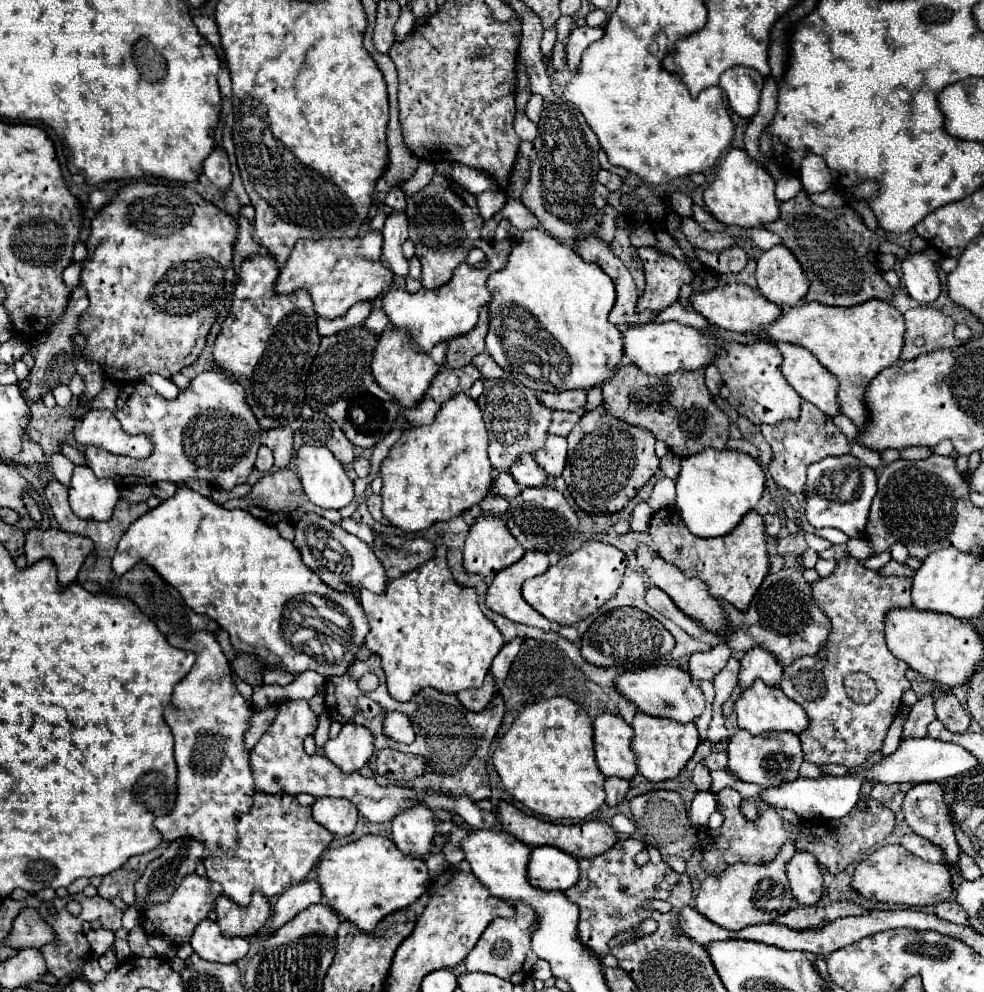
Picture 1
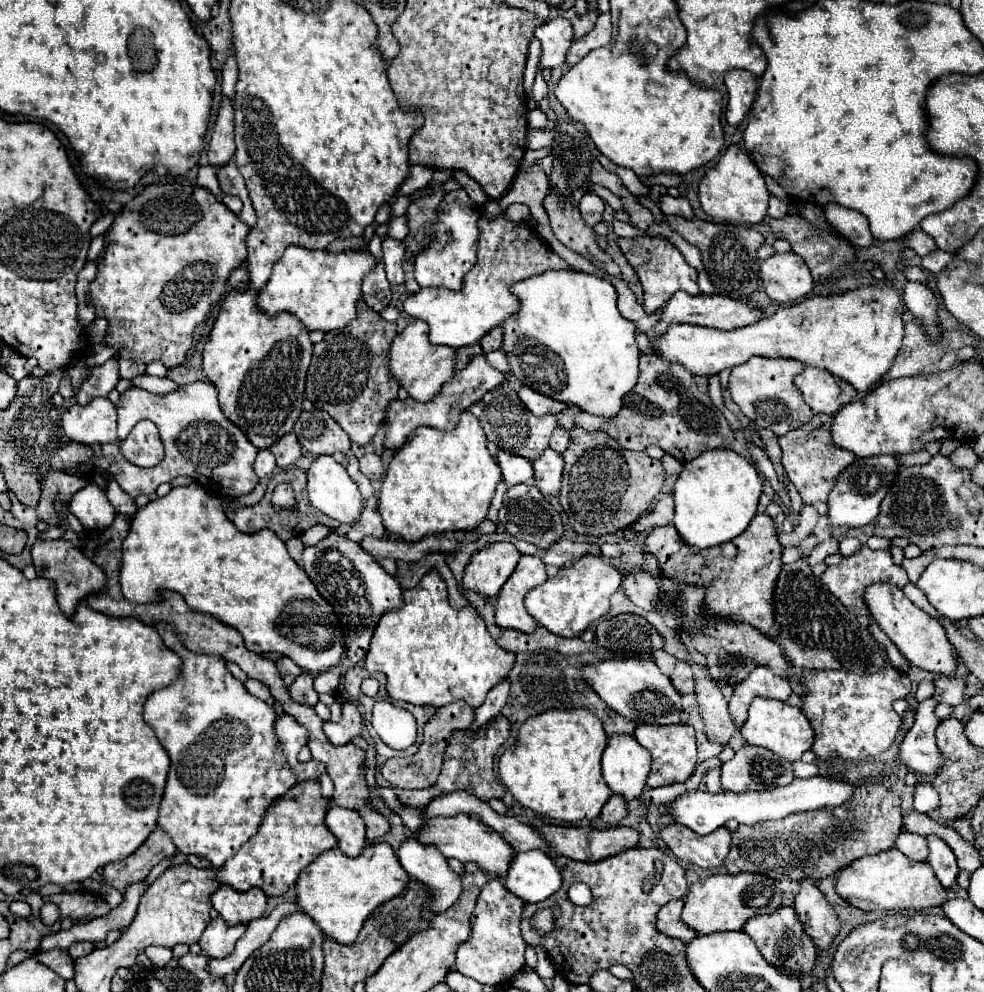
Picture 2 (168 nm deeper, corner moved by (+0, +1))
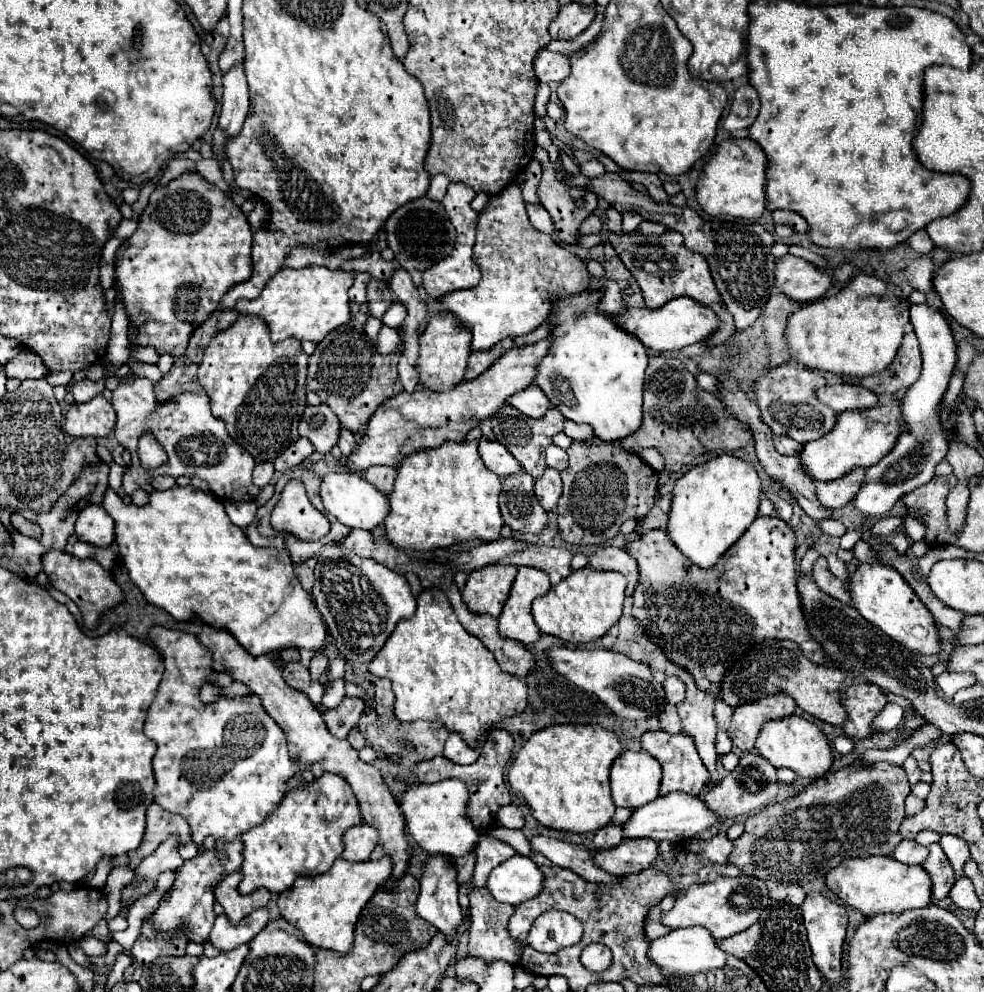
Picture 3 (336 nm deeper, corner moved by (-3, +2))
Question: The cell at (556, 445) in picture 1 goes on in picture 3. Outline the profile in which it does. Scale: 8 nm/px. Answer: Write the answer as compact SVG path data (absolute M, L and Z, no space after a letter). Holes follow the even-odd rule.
M545 469L545 475L535 481L535 497L539 499L541 507L545 511L551 511L557 507L557 501L561 497L561 477L553 469Z

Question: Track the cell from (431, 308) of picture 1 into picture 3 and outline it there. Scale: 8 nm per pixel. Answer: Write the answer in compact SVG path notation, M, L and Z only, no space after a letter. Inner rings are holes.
M509 185L505 191L489 199L489 205L479 213L477 221L477 241L473 247L475 263L479 267L481 281L477 287L467 289L467 291L455 291L449 293L447 297L441 299L447 311L455 313L465 325L473 329L473 349L475 351L489 351L493 349L499 341L511 337L521 337L531 333L533 329L541 327L547 317L553 311L553 301L557 299L567 299L577 293L583 293L589 287L589 273L587 265L575 257L571 251L559 247L551 235L545 235L537 231L525 213L525 201L521 197L521 187L519 185Z

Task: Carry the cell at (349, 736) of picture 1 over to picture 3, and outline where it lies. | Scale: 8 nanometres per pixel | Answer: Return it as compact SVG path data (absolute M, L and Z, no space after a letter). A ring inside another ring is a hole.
M343 697L339 707L327 709L323 713L323 719L325 719L331 735L335 735L337 739L345 739L347 733L359 723L363 707L365 707L363 699L359 699L359 697Z

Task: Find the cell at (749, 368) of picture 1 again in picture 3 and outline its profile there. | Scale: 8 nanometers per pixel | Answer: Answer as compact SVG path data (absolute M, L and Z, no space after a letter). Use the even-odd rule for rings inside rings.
M793 363L767 369L755 385L755 401L761 407L761 419L769 425L775 435L787 435L799 443L809 443L829 433L835 427L837 413L819 403L815 391L827 385L827 379L821 371L797 367Z

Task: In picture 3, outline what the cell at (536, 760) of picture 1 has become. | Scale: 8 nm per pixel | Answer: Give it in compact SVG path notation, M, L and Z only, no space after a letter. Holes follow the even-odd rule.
M561 725L537 731L521 747L509 769L513 793L531 809L531 815L549 829L571 833L595 833L605 827L613 813L609 795L609 769L623 747L613 731L599 725Z

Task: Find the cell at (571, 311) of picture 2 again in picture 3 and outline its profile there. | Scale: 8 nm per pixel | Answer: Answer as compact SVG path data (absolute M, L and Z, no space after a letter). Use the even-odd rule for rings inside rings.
M581 293L569 299L555 301L555 313L549 317L553 321L553 347L541 367L537 367L537 387L547 395L551 405L563 413L565 419L575 423L587 423L593 427L595 437L601 441L621 441L633 435L643 421L643 377L647 369L647 349L637 343L629 333L621 331L611 317L597 311L597 301L601 293Z

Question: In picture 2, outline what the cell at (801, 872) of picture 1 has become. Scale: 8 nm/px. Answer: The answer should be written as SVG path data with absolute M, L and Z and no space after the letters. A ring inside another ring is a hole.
M812 878L800 880L800 892L796 894L794 908L798 916L802 916L802 924L806 924L806 932L814 936L814 944L820 950L828 948L832 938L838 934L840 922L828 904L826 896L820 892Z

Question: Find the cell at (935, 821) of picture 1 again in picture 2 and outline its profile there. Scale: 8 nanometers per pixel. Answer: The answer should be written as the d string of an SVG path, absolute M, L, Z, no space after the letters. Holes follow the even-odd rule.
M926 836L926 842L928 842L928 848L930 848L928 864L934 868L936 878L942 882L942 886L948 888L958 876L956 856L954 856L952 848L938 836Z

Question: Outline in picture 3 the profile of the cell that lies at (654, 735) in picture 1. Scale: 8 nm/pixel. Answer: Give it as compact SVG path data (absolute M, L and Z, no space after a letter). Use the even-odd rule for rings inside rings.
M647 731L643 735L643 739L641 739L641 745L663 767L661 795L669 795L673 791L681 791L681 793L687 793L687 795L695 795L697 797L701 793L701 789L711 781L709 771L701 763L701 757L697 755L695 743L693 743L693 739L689 739L689 735L685 735L685 733L671 735L671 733L665 733L665 731Z

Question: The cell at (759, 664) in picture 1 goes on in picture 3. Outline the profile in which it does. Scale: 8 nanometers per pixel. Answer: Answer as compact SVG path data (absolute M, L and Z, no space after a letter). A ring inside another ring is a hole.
M775 695L775 697L761 699L757 703L735 707L731 725L727 729L729 739L741 751L751 751L755 747L755 739L761 727L767 721L791 717L795 713L795 707L797 705L793 703L793 699L789 699L789 695Z

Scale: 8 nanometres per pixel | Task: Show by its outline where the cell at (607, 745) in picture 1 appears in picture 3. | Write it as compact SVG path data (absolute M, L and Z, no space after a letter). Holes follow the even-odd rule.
M623 751L611 767L615 807L637 809L659 797L661 765L647 751Z

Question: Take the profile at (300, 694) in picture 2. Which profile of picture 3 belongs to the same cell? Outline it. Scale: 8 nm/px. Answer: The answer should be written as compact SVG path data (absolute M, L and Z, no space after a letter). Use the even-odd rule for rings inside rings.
M315 653L315 657L311 659L311 665L309 665L309 671L311 671L311 677L313 679L319 679L321 677L321 673L325 673L327 671L327 663L329 663L329 659L327 659L327 655L325 653Z

